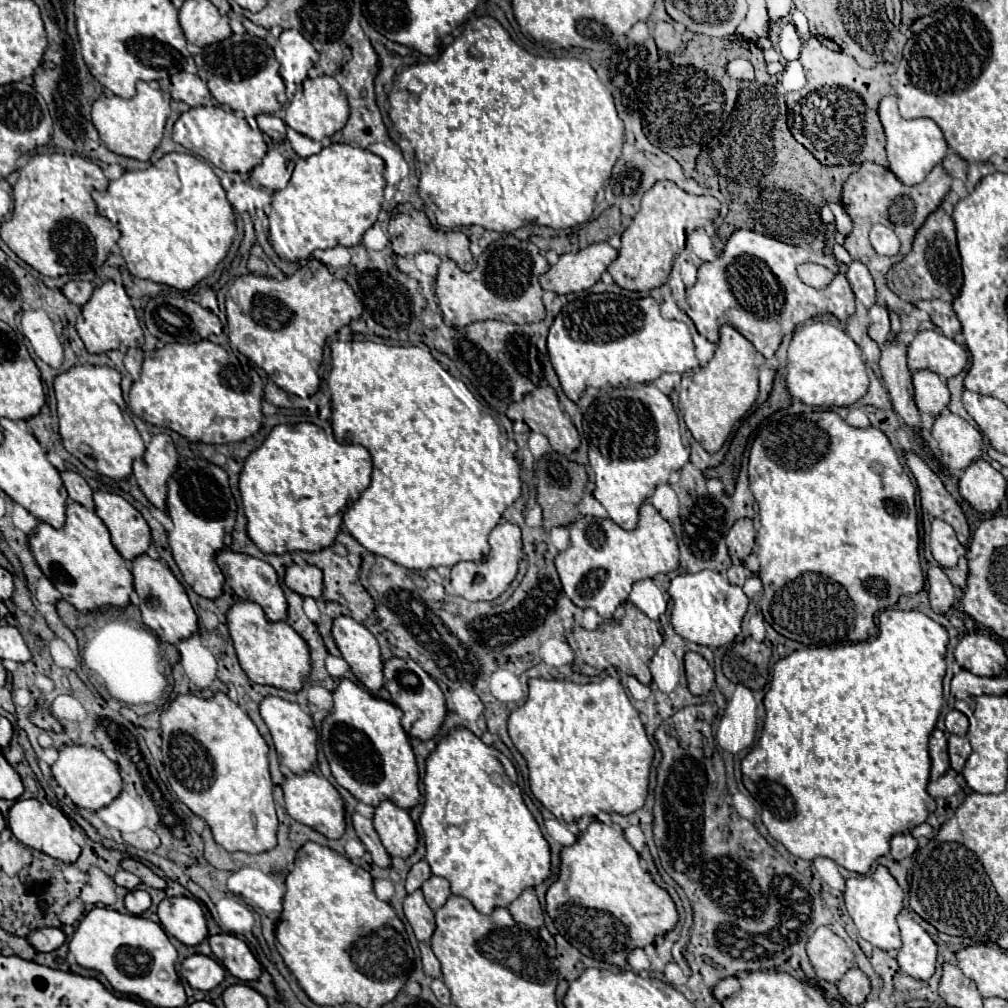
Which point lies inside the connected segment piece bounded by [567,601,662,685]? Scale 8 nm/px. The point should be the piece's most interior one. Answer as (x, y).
(629, 646)

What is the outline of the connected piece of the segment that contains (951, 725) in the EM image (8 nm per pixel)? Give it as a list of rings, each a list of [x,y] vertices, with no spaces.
[[[952,710],[945,717],[945,726],[948,733],[964,736],[968,731],[969,721],[960,711]]]

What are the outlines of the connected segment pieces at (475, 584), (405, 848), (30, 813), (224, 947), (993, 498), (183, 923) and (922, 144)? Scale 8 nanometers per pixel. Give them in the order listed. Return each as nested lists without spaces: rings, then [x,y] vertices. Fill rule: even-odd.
[[[502,521],[490,533],[490,553],[480,563],[458,563],[452,567],[450,581],[454,587],[454,595],[460,595],[468,601],[494,601],[500,593],[508,589],[518,571],[518,561],[522,557],[522,539],[520,527],[508,521]]]
[[[384,799],[374,811],[374,829],[388,851],[390,857],[410,857],[418,845],[416,825],[406,809],[396,807],[392,801]]]
[[[18,799],[8,813],[8,827],[26,847],[38,849],[62,863],[74,863],[80,857],[80,847],[72,839],[72,825],[64,813],[50,803],[40,803],[36,799]]]
[[[212,935],[208,937],[216,959],[240,981],[256,981],[262,973],[260,963],[250,953],[248,945],[234,935]]]
[[[976,459],[958,481],[960,495],[978,511],[996,511],[1006,499],[1006,479],[988,461]]]
[[[168,897],[158,905],[158,917],[164,931],[186,947],[200,945],[208,937],[202,907],[188,897]]]
[[[888,95],[880,101],[880,121],[884,125],[886,133],[886,151],[890,161],[890,171],[904,183],[904,185],[916,185],[922,183],[924,177],[932,171],[934,165],[942,163],[944,155],[948,153],[948,143],[940,131],[940,127],[932,119],[902,119],[896,105],[896,95]]]

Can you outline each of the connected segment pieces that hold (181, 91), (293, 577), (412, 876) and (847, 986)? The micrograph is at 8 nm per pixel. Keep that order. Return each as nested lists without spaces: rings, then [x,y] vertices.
[[[186,71],[174,73],[170,77],[168,93],[172,95],[174,101],[184,101],[190,107],[212,105],[212,95],[208,95],[208,87],[204,87],[204,83],[200,83],[198,75],[190,75]]]
[[[292,563],[286,569],[284,583],[302,597],[318,599],[320,591],[322,591],[322,571],[314,565],[302,565],[300,567],[300,565]]]
[[[424,859],[414,863],[410,867],[410,871],[408,871],[408,877],[406,877],[406,891],[408,893],[416,891],[430,875],[432,875],[432,871],[428,871],[428,863],[424,863]]]
[[[852,967],[850,971],[844,973],[844,977],[838,981],[838,991],[840,995],[852,1003],[852,1005],[860,1005],[864,1003],[864,999],[868,997],[870,993],[870,979],[858,969],[858,967]]]

